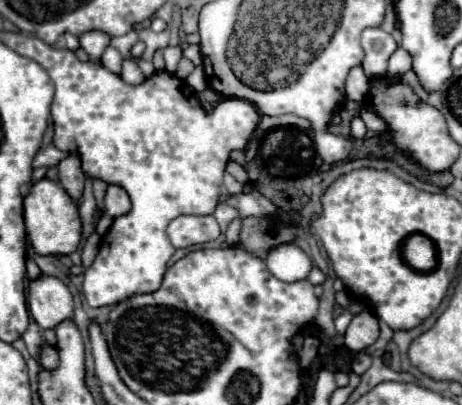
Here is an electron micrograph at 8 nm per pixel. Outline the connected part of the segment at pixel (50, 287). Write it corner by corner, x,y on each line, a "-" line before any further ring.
42,275
28,285
30,315
44,329
54,329
74,315
72,295
68,287
54,275

